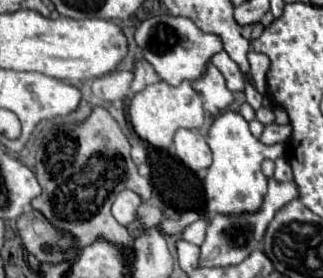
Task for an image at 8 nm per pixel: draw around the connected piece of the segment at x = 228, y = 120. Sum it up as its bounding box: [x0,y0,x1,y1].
[205,112,286,214]

